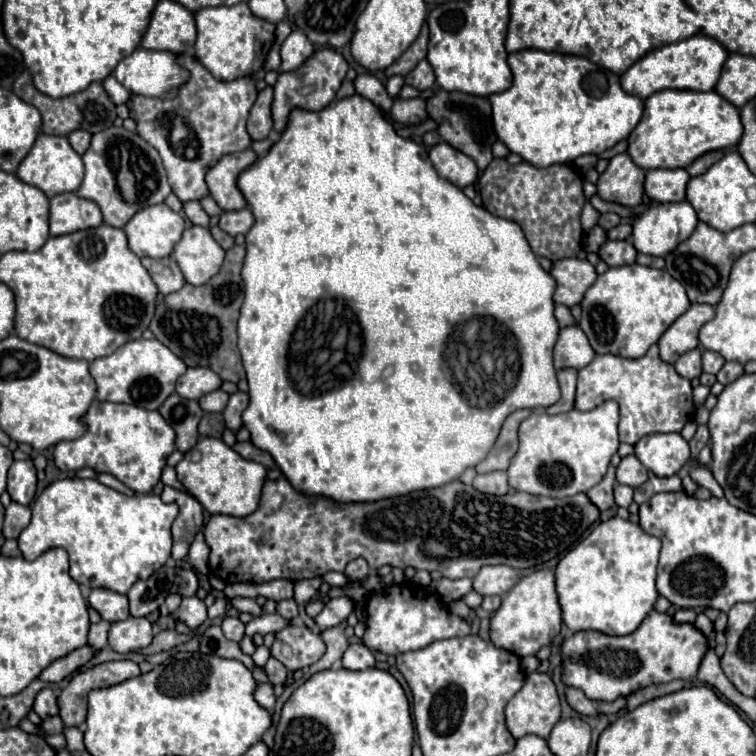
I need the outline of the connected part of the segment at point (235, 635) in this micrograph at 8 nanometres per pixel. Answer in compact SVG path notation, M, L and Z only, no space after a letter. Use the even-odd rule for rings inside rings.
M224 617L222 621L222 631L226 639L230 641L240 641L244 637L244 623L238 617Z

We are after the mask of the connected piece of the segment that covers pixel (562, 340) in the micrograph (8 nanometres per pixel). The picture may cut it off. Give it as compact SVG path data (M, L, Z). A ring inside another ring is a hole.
M570 325L560 329L558 341L554 347L554 367L556 369L582 369L594 359L594 351L578 325Z

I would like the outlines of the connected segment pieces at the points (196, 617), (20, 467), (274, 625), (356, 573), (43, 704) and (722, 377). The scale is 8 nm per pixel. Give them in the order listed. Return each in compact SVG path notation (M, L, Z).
M184 597L176 611L176 617L190 629L198 629L206 621L206 605L198 597Z
M32 459L14 461L8 471L8 493L12 501L20 505L30 505L36 495L36 467Z
M264 615L264 617L256 617L256 619L252 619L248 625L246 625L246 635L248 637L252 637L252 635L256 635L256 633L262 633L262 635L266 635L266 633L276 633L276 631L280 631L282 627L286 627L288 625L288 621L286 619L282 619L280 615Z
M354 559L354 561L350 561L350 563L346 565L346 571L344 571L344 575L346 575L350 581L360 581L360 579L364 579L368 573L370 573L370 567L368 567L368 563L366 563L364 559Z
M42 689L34 699L34 711L40 715L40 719L48 719L52 715L58 715L56 695L50 689Z
M730 361L730 363L726 363L720 371L718 371L718 381L722 383L722 385L728 385L728 383L732 383L736 377L740 377L744 373L744 369L742 369L742 365L740 363L736 363L736 361Z

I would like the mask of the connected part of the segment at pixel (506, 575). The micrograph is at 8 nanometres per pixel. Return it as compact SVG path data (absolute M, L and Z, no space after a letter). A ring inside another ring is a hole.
M486 565L474 577L474 591L480 595L504 595L518 583L516 569L508 565Z

